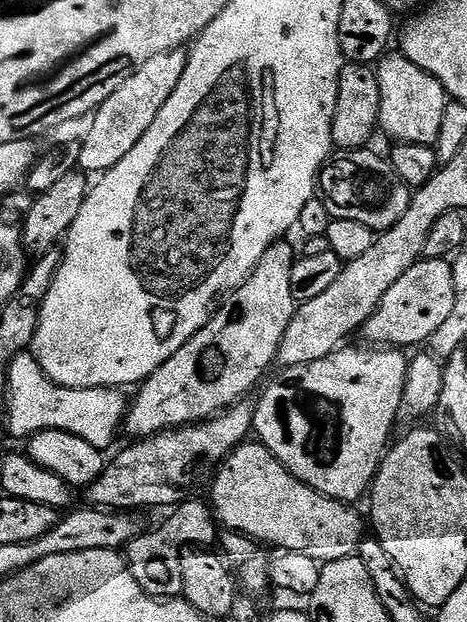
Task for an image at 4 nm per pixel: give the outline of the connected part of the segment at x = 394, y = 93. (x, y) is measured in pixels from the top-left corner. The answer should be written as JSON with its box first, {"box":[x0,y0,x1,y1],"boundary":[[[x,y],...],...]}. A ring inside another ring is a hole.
{"box":[375,53,447,147],"boundary":[[[400,53],[386,54],[376,64],[375,70],[381,94],[380,130],[385,130],[397,143],[414,143],[416,147],[434,146],[439,137],[439,125],[443,125],[443,109],[447,102],[443,85],[439,85],[431,73],[419,69],[419,65]]]}

